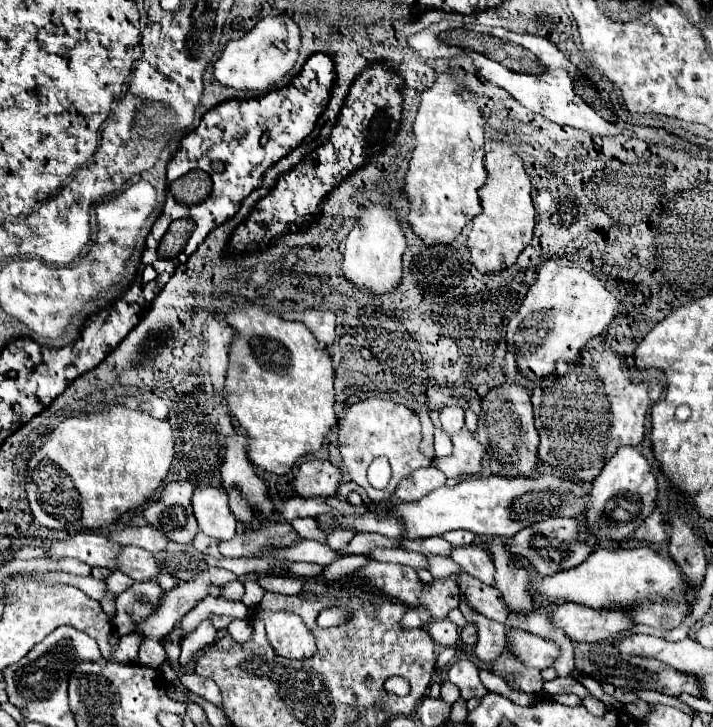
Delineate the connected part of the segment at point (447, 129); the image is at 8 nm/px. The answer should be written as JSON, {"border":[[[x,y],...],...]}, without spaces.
{"border":[[[452,70],[438,74],[436,82],[422,92],[414,120],[416,148],[406,172],[406,192],[412,204],[408,222],[426,244],[450,244],[466,222],[480,212],[478,188],[488,178],[484,166],[484,122],[478,96]]]}

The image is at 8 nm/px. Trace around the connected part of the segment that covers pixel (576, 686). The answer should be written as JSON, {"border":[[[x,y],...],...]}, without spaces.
{"border":[[[556,678],[552,682],[544,682],[544,690],[554,696],[554,694],[576,694],[580,698],[588,696],[588,690],[574,678]]]}

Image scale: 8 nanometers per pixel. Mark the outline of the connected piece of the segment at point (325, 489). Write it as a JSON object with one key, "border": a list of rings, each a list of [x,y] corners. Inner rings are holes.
{"border":[[[310,460],[300,464],[298,474],[294,478],[294,490],[302,498],[314,498],[314,496],[328,498],[336,494],[340,480],[342,480],[340,468],[336,468],[328,460]]]}

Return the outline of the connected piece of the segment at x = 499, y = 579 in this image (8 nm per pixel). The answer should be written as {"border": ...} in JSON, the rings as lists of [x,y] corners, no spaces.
{"border":[[[504,540],[490,542],[492,560],[496,566],[496,588],[504,598],[504,604],[514,614],[530,614],[532,612],[532,596],[528,592],[528,574],[522,566],[514,564],[514,556],[506,550]]]}

